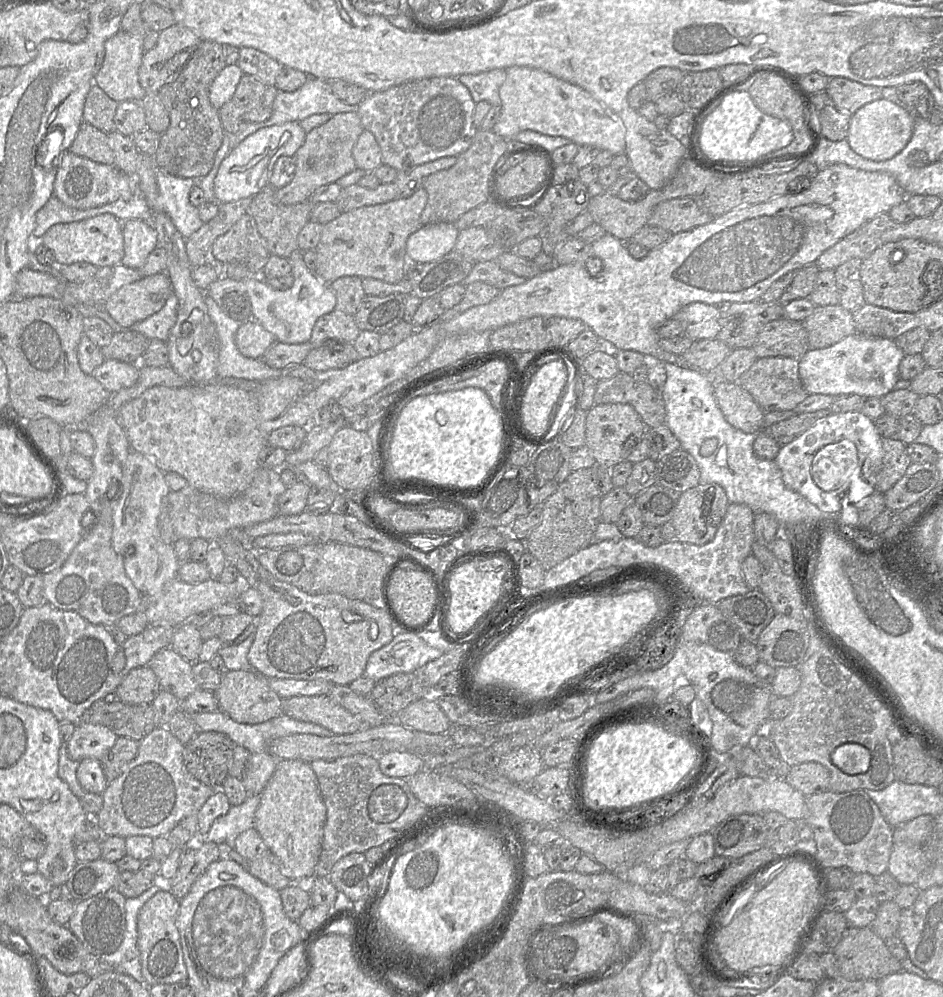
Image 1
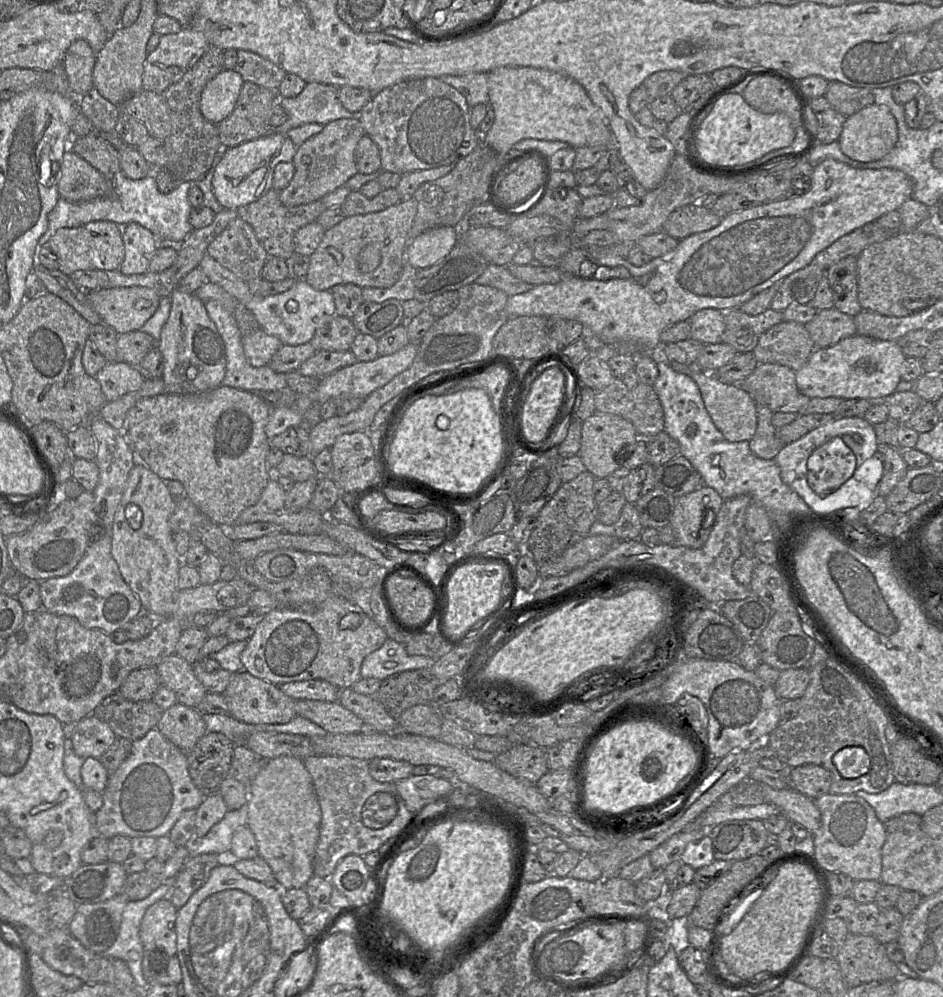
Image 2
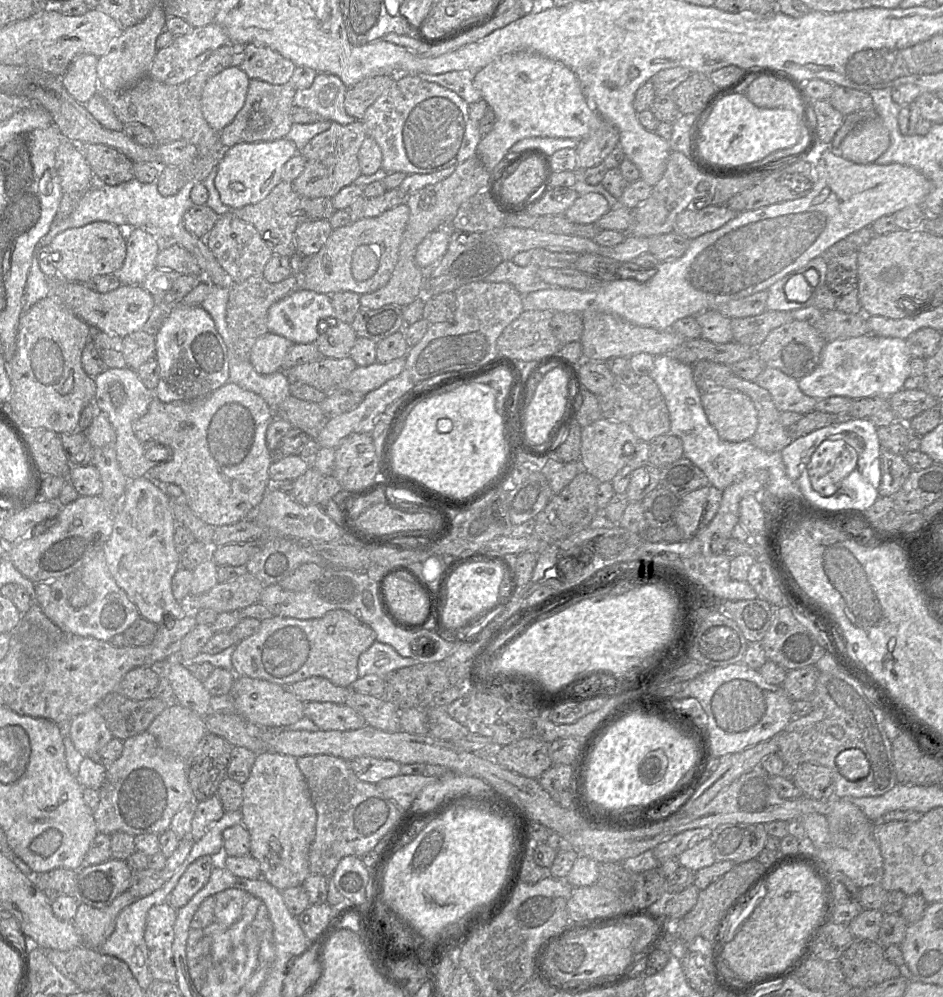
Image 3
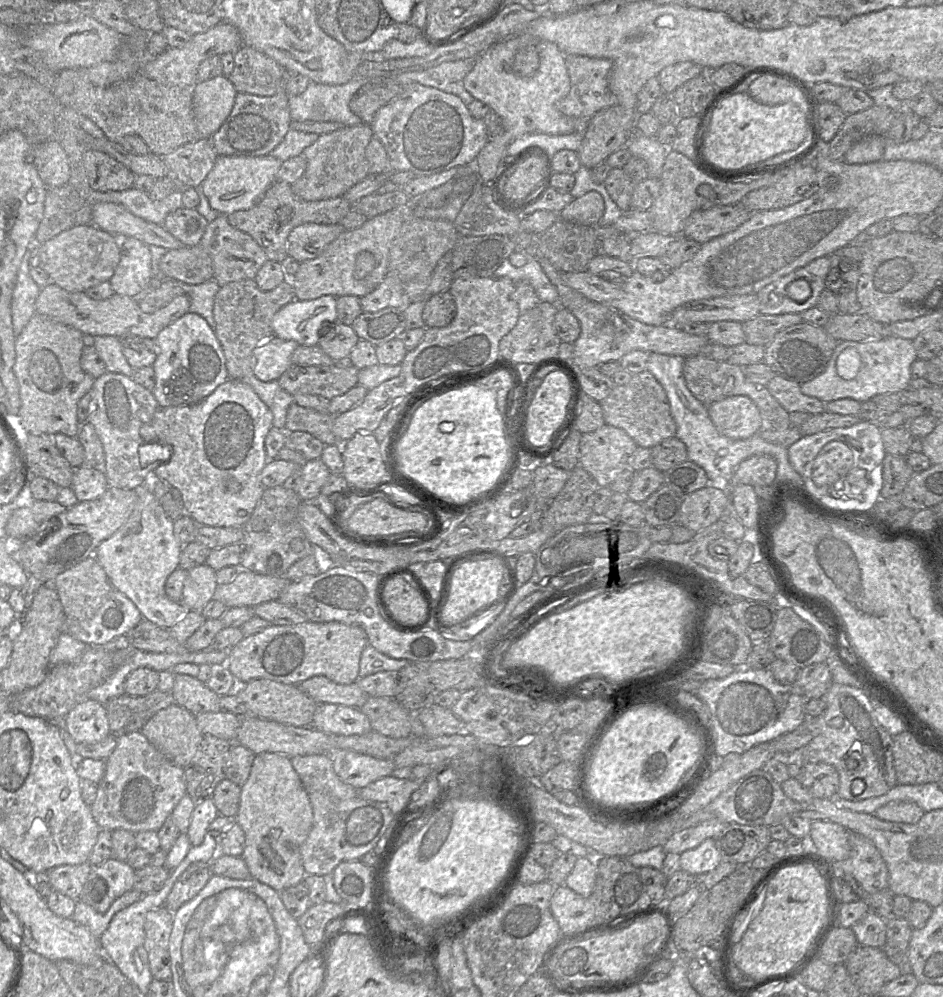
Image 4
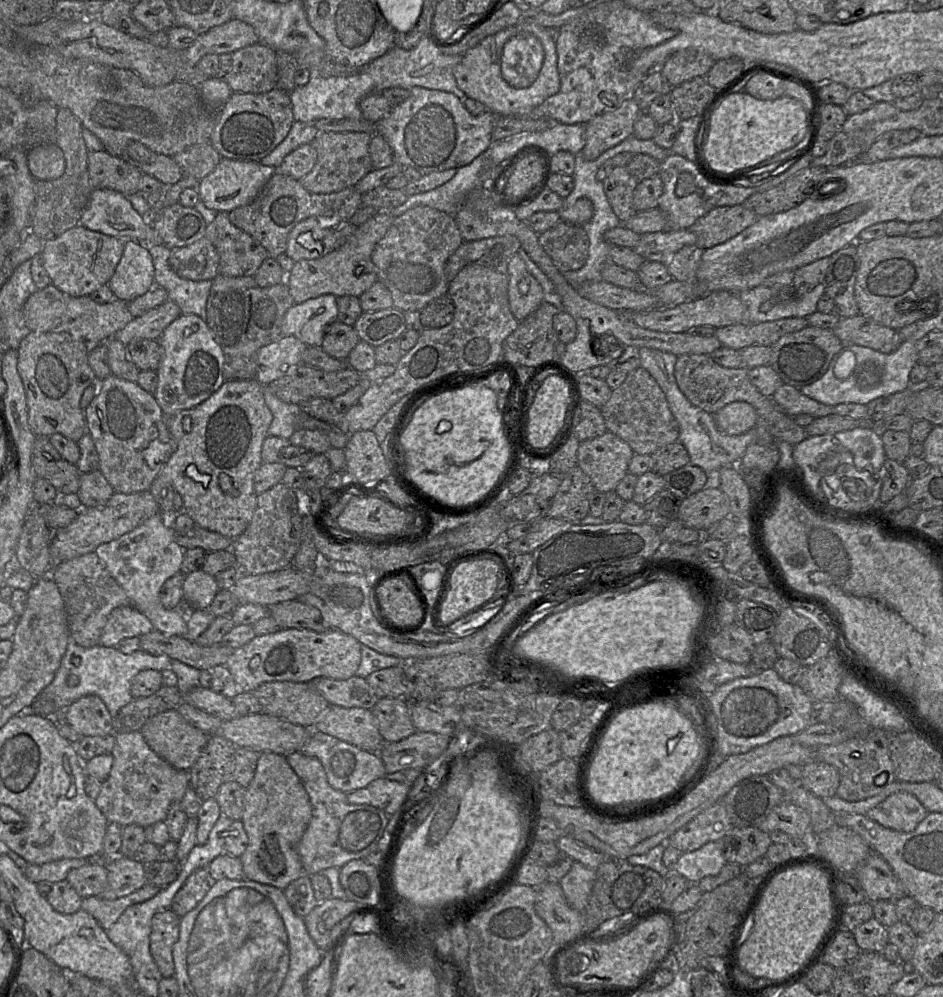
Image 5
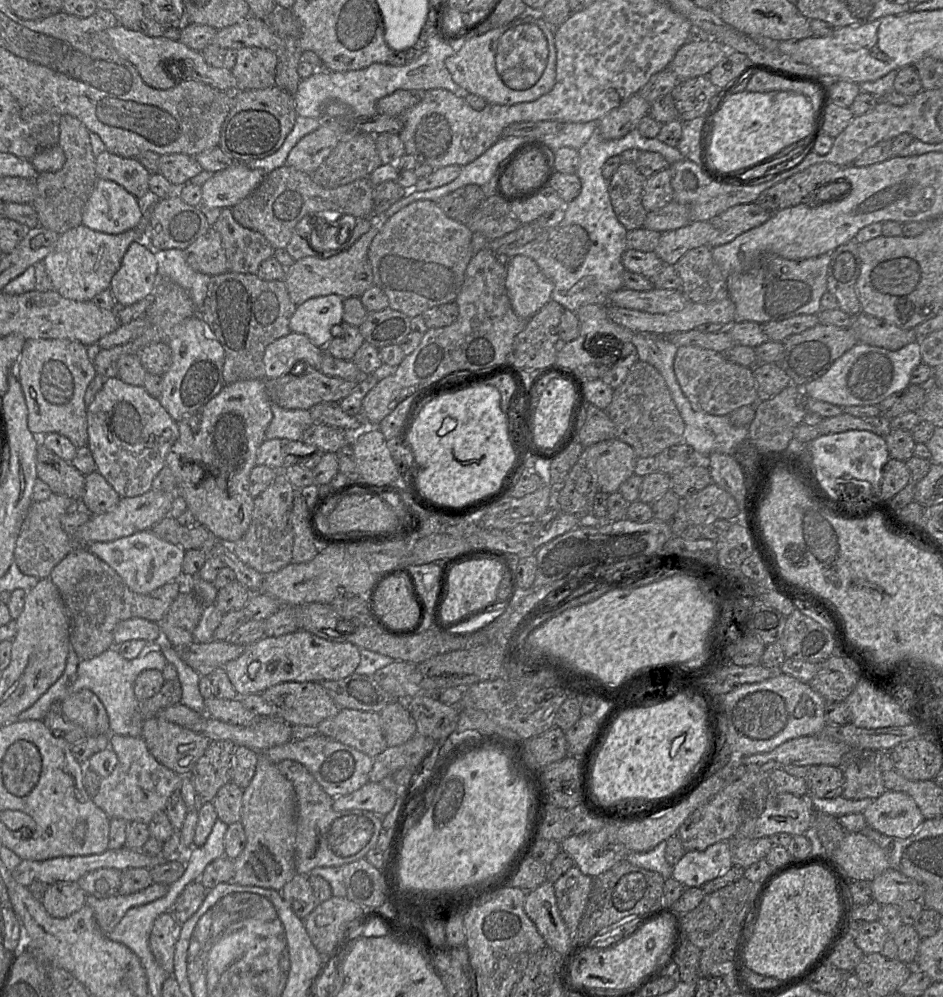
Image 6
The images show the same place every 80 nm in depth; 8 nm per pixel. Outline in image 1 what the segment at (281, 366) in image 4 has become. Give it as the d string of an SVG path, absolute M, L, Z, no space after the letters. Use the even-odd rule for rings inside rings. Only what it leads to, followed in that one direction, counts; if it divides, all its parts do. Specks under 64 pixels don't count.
M254 319L242 322L235 336L235 343L240 353L253 359L261 359L275 342L275 336Z

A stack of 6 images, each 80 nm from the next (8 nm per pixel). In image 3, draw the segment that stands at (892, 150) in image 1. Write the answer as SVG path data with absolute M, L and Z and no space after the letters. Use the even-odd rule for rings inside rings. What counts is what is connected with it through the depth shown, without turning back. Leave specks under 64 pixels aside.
M868 119L857 125L841 142L839 154L855 164L874 163L890 146L890 136L881 120Z

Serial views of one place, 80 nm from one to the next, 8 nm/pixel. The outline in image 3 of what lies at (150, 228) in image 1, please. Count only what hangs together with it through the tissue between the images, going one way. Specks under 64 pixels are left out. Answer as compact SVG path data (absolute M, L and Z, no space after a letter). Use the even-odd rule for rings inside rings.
M131 228L126 231L125 241L125 260L115 276L121 285L140 285L156 269L157 240L143 229Z

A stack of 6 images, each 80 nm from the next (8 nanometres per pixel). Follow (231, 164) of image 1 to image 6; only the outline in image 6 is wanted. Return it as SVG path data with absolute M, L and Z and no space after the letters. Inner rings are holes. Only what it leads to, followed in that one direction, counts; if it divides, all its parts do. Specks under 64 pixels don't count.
M234 163L216 172L202 186L201 205L208 208L232 208L249 196L262 182L266 173Z

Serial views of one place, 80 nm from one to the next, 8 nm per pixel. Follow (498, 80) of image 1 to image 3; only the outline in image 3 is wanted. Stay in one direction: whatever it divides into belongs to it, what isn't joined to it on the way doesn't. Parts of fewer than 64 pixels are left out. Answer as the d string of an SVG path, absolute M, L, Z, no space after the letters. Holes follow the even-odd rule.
M464 69L450 71L443 74L418 73L417 75L428 82L437 83L456 92L468 104L482 100L479 90L473 84L474 77L479 69Z

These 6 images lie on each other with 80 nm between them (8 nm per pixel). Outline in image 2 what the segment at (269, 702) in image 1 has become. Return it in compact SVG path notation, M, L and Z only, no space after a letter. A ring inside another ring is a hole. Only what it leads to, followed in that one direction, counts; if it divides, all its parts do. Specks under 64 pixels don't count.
M246 671L232 673L222 695L228 706L228 714L241 722L285 724L296 716L294 711L295 700L285 695L278 686L254 677Z

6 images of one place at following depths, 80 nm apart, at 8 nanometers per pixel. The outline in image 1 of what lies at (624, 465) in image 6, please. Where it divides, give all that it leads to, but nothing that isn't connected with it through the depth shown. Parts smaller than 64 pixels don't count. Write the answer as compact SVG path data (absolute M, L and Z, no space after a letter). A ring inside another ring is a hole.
M595 404L588 412L585 425L585 446L591 451L596 465L612 468L626 461L631 450L644 438L646 426L629 404Z

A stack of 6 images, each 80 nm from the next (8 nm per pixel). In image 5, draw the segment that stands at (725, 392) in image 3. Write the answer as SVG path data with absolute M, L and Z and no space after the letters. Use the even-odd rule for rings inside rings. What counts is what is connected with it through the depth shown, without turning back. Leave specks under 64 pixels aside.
M746 401L731 402L714 414L717 427L729 435L738 435L754 428L758 414L752 404Z

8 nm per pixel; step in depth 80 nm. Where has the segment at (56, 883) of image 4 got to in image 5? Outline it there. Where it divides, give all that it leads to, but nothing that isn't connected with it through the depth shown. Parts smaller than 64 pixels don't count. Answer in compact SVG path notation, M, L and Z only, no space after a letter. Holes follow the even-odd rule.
M90 862L80 868L72 869L66 881L82 898L100 896L108 886L106 864Z

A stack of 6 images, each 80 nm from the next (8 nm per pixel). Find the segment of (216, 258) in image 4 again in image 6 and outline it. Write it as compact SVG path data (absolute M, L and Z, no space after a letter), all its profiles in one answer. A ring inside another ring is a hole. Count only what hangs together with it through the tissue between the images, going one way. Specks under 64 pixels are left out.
M231 208L222 209L212 228L220 234L231 272L256 274L261 263L274 256L269 241L236 222Z

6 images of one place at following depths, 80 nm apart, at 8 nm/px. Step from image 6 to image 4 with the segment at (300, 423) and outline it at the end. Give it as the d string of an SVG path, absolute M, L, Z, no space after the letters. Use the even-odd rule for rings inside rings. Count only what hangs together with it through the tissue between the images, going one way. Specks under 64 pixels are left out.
M248 375L241 381L249 385L270 408L274 417L273 427L285 430L288 408L295 403L293 395L282 389L278 380L263 382L254 375Z

